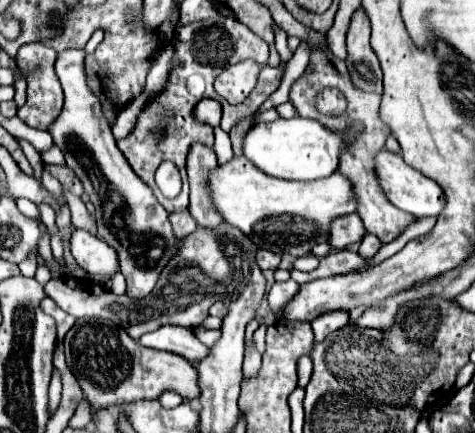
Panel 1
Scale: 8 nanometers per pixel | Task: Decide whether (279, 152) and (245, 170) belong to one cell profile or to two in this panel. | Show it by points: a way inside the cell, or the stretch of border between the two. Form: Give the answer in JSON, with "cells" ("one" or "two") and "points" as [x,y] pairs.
{"cells":"two","points":[[243,156],[252,161],[264,173],[272,177],[279,177],[280,179],[296,181],[316,180],[329,177],[338,172]]}

